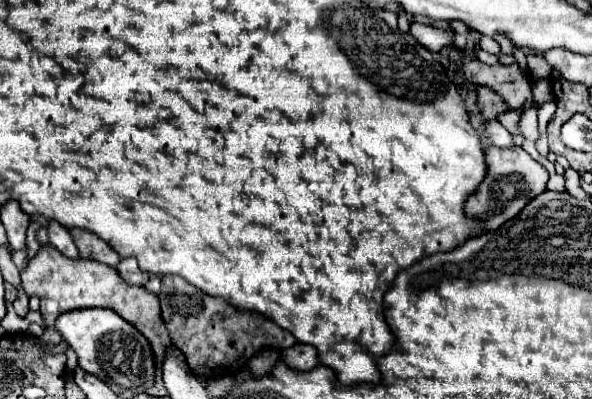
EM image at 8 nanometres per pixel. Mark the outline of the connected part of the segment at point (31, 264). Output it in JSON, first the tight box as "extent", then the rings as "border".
{"extent":[20,245,170,361],"border":[[[42,245],[40,251],[28,261],[26,269],[22,269],[20,275],[22,275],[22,289],[26,291],[26,295],[40,297],[42,303],[40,313],[44,317],[46,327],[54,327],[56,317],[72,309],[108,307],[120,313],[120,317],[124,317],[130,325],[134,325],[148,339],[156,361],[162,361],[170,337],[166,333],[166,327],[162,325],[158,297],[148,293],[144,287],[126,285],[126,281],[118,277],[114,267],[90,259],[70,261],[68,257],[62,257],[62,253],[58,253],[58,249],[54,249],[52,245]]]}

